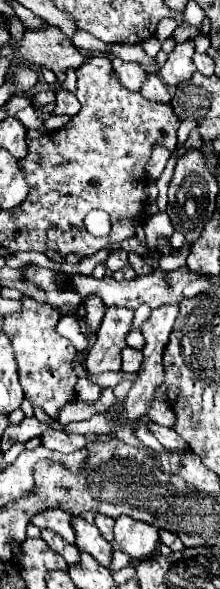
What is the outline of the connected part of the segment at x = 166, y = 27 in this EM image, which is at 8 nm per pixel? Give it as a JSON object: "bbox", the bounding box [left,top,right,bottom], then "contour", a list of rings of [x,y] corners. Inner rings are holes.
{"bbox":[156,17,178,41],"contour":[[[170,17],[160,19],[158,29],[156,29],[156,37],[158,37],[160,41],[164,41],[166,37],[170,37],[170,35],[174,33],[174,29],[176,29],[176,27],[178,27],[178,21],[176,21],[176,19],[170,19]]]}

